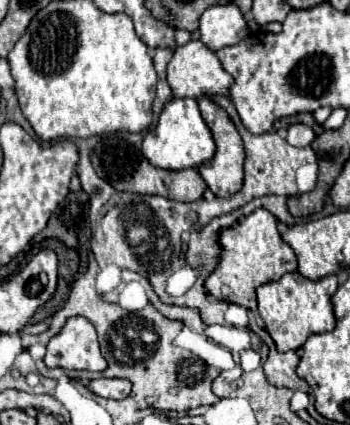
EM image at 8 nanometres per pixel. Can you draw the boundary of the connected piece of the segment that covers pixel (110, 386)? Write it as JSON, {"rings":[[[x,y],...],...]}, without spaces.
{"rings":[[[91,379],[87,385],[89,391],[107,397],[107,399],[125,399],[131,393],[131,383],[127,379]]]}

